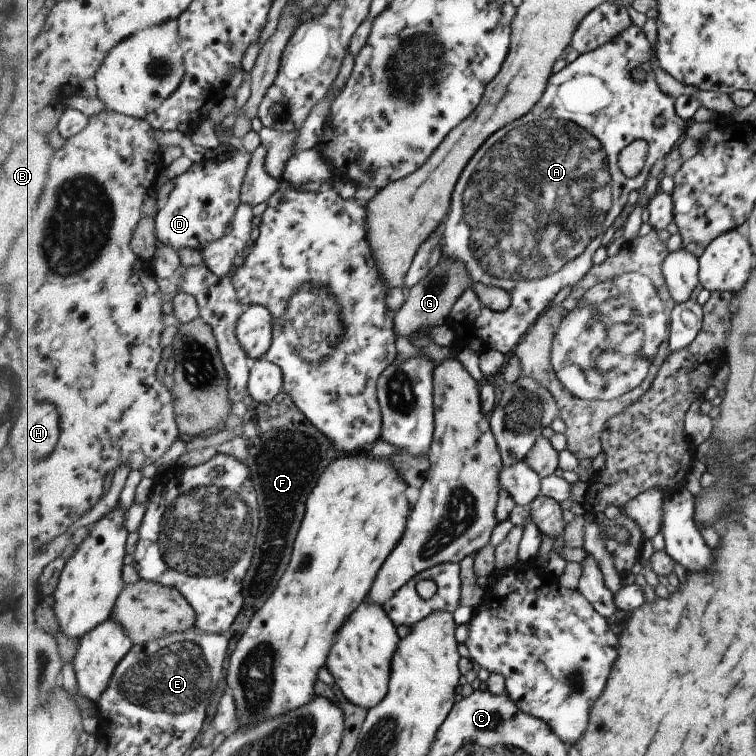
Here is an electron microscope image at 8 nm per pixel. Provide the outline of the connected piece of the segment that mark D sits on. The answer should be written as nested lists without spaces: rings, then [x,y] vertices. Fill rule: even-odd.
[[[234,151],[229,158],[223,161],[205,160],[197,164],[192,164],[183,174],[175,176],[173,180],[173,191],[168,197],[168,201],[156,215],[156,232],[158,244],[169,246],[173,250],[190,247],[201,253],[211,242],[221,240],[227,233],[227,227],[232,225],[237,208],[241,206],[241,184],[247,176],[247,168],[252,160],[252,154],[247,152]]]

